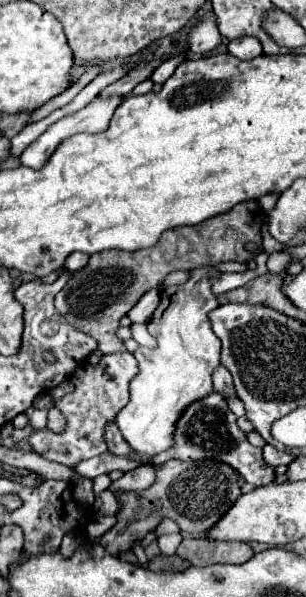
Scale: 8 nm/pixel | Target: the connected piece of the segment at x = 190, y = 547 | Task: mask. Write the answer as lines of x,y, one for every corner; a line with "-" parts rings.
183,539
177,555
195,567
205,567
211,563
245,563
253,557
253,549
241,541

